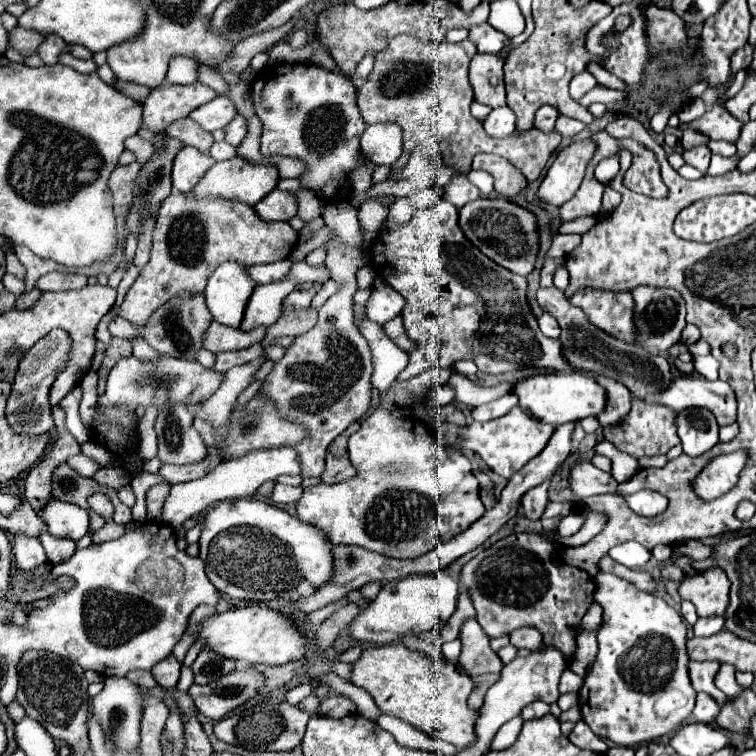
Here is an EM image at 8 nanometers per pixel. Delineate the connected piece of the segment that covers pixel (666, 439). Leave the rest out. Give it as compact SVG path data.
M632 400L632 412L628 416L628 420L624 420L624 424L620 424L620 428L614 428L612 432L606 432L606 438L622 452L632 454L634 458L642 458L642 456L656 456L656 454L666 454L670 448L680 444L680 438L676 436L676 418L678 412L662 406L662 404L646 404L644 400Z

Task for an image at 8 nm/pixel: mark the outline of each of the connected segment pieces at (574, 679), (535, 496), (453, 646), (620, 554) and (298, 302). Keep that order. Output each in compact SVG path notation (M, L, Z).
M564 670L562 678L560 678L560 694L578 692L580 690L580 684L582 684L582 678L578 674L574 674L572 670Z
M542 482L534 488L530 488L524 496L522 496L522 508L524 508L524 516L530 520L540 520L546 504L548 504L548 488L550 482Z
M460 639L446 642L442 645L442 653L446 660L456 662L461 651Z
M624 542L620 546L614 546L610 550L610 556L628 568L642 568L650 560L650 552L636 542Z
M295 290L292 294L286 296L286 302L292 304L292 306L296 306L296 308L308 308L308 306L310 306L310 300L313 298L313 293L309 293L305 290Z

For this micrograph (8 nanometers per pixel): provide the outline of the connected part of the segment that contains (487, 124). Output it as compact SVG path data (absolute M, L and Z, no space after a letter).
M504 106L504 108L494 108L486 118L484 118L484 130L492 138L506 138L516 130L516 118L514 112Z

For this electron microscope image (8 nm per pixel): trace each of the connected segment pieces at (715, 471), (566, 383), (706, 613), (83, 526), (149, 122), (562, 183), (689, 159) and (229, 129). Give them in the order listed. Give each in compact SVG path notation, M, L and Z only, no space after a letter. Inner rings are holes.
M736 450L732 454L716 456L708 466L692 480L694 492L702 500L714 500L738 484L738 476L748 462L748 450Z
M550 372L530 376L516 382L514 392L520 396L520 406L524 406L528 414L552 426L580 422L586 416L598 416L606 408L606 390L592 376L586 376L582 372Z
M710 568L690 576L680 586L680 596L696 606L700 618L724 616L728 608L730 580L722 568Z
M52 500L50 504L46 504L46 508L40 512L40 516L48 524L48 530L60 538L80 540L90 528L88 510L84 510L76 504L68 504L68 502Z
M194 82L190 86L162 84L160 88L152 90L144 100L142 124L148 126L152 132L164 132L172 122L186 118L192 110L210 102L216 96L218 94L212 88L200 82Z
M586 138L562 148L538 188L540 202L562 206L582 184L584 170L596 152L596 142Z
M702 144L702 146L696 146L696 148L692 148L692 150L686 150L682 156L684 156L684 162L686 162L686 164L692 164L692 166L698 168L702 174L706 174L706 170L708 170L708 166L710 166L710 156L712 156L712 152L706 148L706 144Z
M238 114L228 126L226 126L226 142L232 144L232 146L240 146L240 142L244 140L248 132L248 126L246 126L246 120L242 114Z

